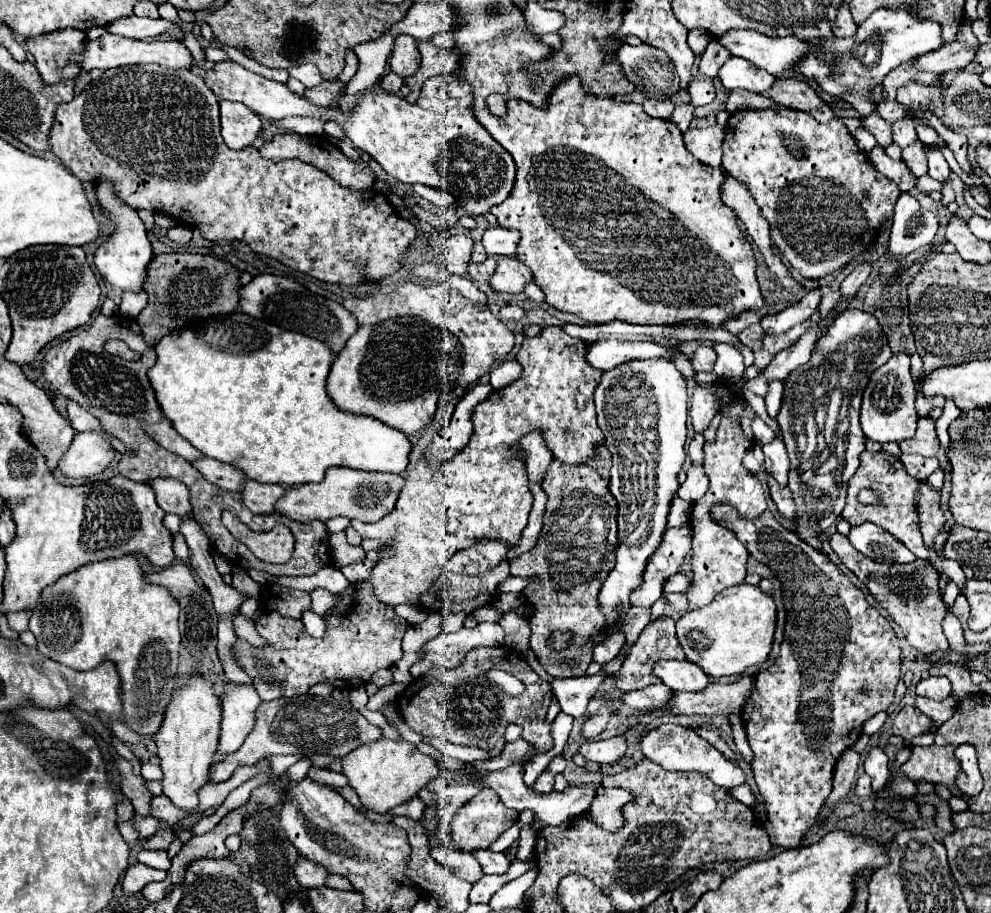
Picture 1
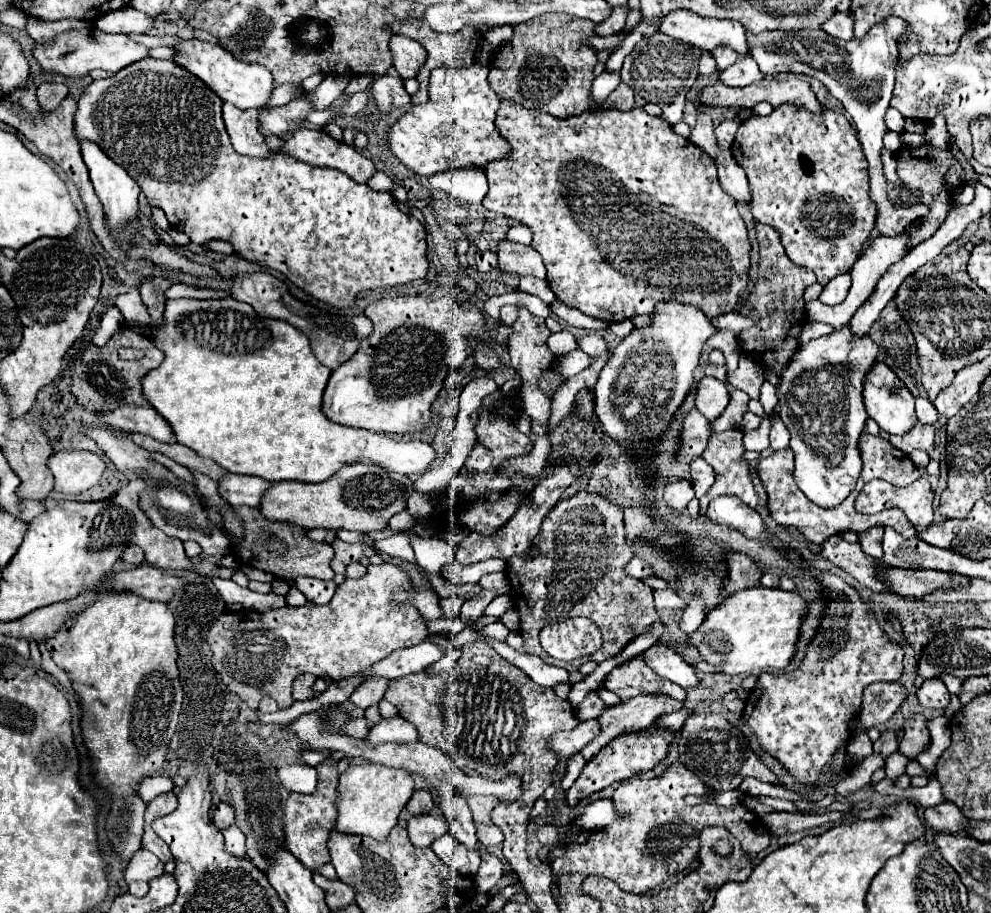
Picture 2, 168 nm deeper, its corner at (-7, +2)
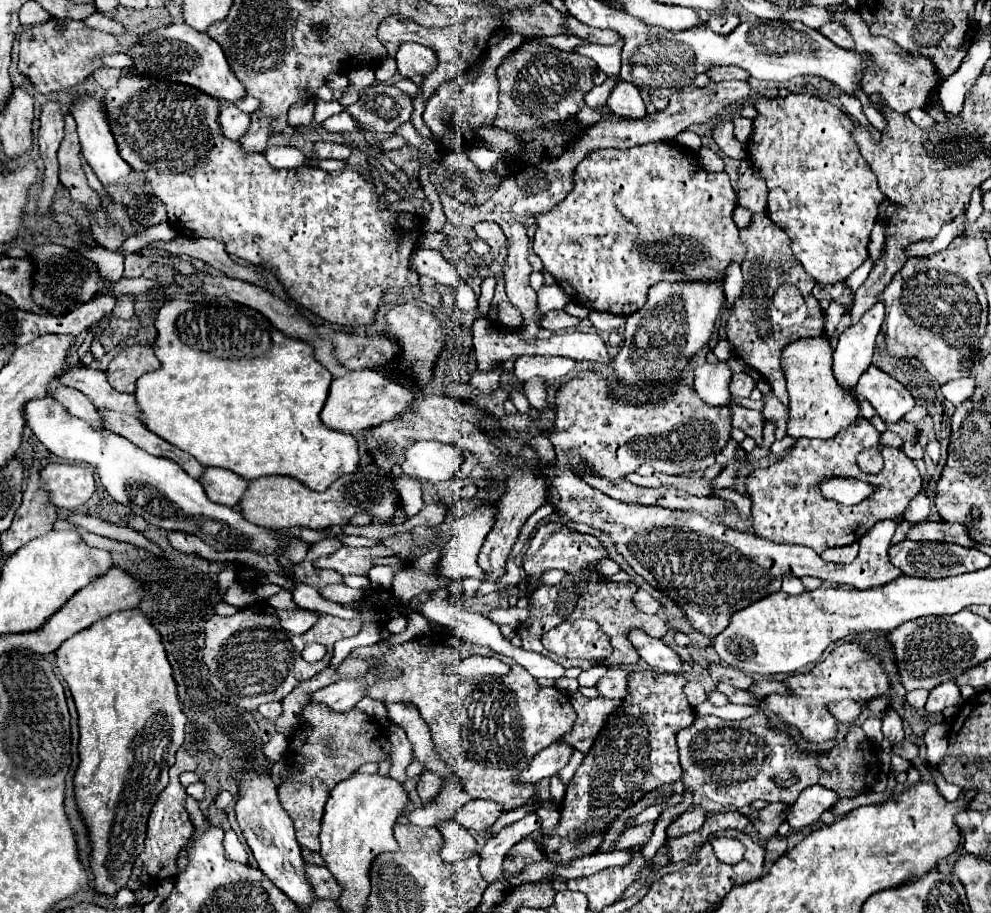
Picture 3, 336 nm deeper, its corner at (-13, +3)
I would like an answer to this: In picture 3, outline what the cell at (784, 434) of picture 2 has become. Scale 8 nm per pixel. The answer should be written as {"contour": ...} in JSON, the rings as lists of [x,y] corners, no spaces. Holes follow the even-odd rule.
{"contour":[[[773,392],[765,394],[765,396],[763,396],[763,402],[765,402],[765,406],[763,406],[763,416],[777,424],[777,434],[775,434],[777,440],[785,438],[785,436],[787,436],[787,432],[785,432],[785,424],[787,424],[787,422],[785,422],[785,420],[789,418],[787,408],[779,402],[777,396],[773,396]]]}

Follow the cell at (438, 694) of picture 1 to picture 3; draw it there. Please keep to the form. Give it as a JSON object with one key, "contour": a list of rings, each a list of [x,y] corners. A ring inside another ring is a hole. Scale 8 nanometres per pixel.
{"contour":[[[437,630],[403,644],[389,646],[385,642],[377,642],[373,646],[355,648],[349,656],[367,660],[371,664],[371,674],[379,674],[383,668],[383,656],[393,656],[389,670],[395,672],[395,678],[371,682],[365,696],[383,704],[415,704],[431,730],[435,752],[459,772],[471,798],[503,802],[505,810],[523,806],[527,800],[535,798],[535,790],[533,786],[519,786],[515,782],[515,774],[527,768],[531,758],[553,744],[559,734],[571,730],[575,722],[575,710],[569,702],[569,694],[553,686],[539,686],[535,678],[515,660],[495,654],[489,648],[477,648],[475,644],[453,636],[453,632]],[[471,654],[497,656],[511,670],[501,678],[459,676],[455,666]]]}

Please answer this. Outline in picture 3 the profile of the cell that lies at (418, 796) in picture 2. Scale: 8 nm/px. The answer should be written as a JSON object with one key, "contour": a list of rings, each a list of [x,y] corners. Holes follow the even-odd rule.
{"contour":[[[423,772],[419,776],[417,792],[419,792],[419,796],[421,796],[423,802],[431,802],[437,796],[437,792],[441,790],[441,786],[443,786],[441,776],[437,776],[435,772]]]}

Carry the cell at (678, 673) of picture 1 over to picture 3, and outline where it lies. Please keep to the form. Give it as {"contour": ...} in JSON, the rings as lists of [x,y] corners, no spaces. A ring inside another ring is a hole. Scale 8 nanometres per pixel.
{"contour":[[[633,628],[629,630],[629,642],[639,652],[639,658],[645,660],[651,668],[673,672],[673,674],[681,672],[681,658],[669,646],[665,646],[659,638],[649,636],[641,628]]]}

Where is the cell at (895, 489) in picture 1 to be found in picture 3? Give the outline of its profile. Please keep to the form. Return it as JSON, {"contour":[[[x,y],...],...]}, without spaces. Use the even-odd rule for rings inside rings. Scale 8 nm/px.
{"contour":[[[857,418],[857,422],[853,422],[851,426],[847,426],[845,430],[839,430],[835,434],[835,438],[829,440],[809,440],[809,438],[799,438],[797,444],[777,462],[773,462],[767,468],[757,468],[753,470],[747,478],[745,478],[745,488],[747,488],[747,496],[753,500],[753,532],[759,538],[767,538],[773,542],[783,542],[783,544],[803,544],[813,548],[817,554],[825,552],[827,548],[839,548],[839,546],[849,546],[853,542],[859,542],[863,538],[863,534],[867,530],[871,530],[879,520],[891,518],[897,520],[901,518],[903,510],[907,508],[907,504],[919,494],[921,490],[921,474],[917,470],[917,466],[913,464],[911,458],[907,458],[903,454],[903,450],[899,448],[883,448],[883,460],[885,466],[879,474],[863,474],[857,464],[855,464],[855,456],[861,450],[867,448],[875,448],[879,444],[879,432],[873,428],[873,424],[865,418]],[[819,478],[863,478],[865,482],[871,482],[873,486],[877,486],[877,492],[873,494],[873,498],[863,500],[857,506],[843,506],[835,500],[827,500],[823,494],[819,494]]]}

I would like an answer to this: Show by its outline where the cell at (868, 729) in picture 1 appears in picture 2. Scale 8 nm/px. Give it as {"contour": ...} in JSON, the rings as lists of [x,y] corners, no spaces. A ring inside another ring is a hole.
{"contour":[[[871,683],[863,693],[863,707],[859,721],[865,729],[881,727],[887,719],[903,705],[907,699],[907,689],[899,683]]]}

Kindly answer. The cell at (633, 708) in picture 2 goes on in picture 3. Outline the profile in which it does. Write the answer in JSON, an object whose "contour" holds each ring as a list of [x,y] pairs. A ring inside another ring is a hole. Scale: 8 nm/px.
{"contour":[[[575,692],[571,696],[571,706],[577,714],[573,728],[563,734],[557,742],[563,742],[583,754],[587,754],[587,750],[591,748],[595,736],[599,734],[599,730],[603,728],[603,722],[607,718],[607,714],[619,706],[619,700],[607,700],[607,698],[585,698],[579,692]]]}

